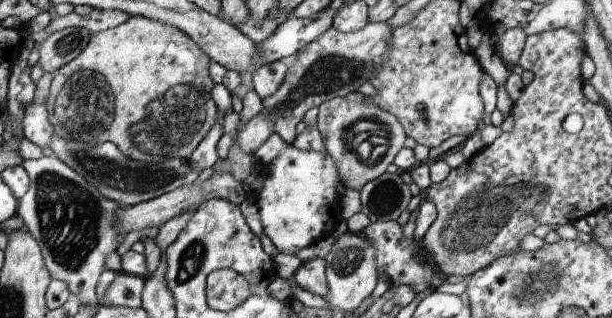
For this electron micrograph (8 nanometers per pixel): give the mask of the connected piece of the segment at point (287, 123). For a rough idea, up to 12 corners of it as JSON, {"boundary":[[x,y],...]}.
{"boundary":[[331,27],[262,100],[292,143],[307,110],[373,82],[395,28]]}

